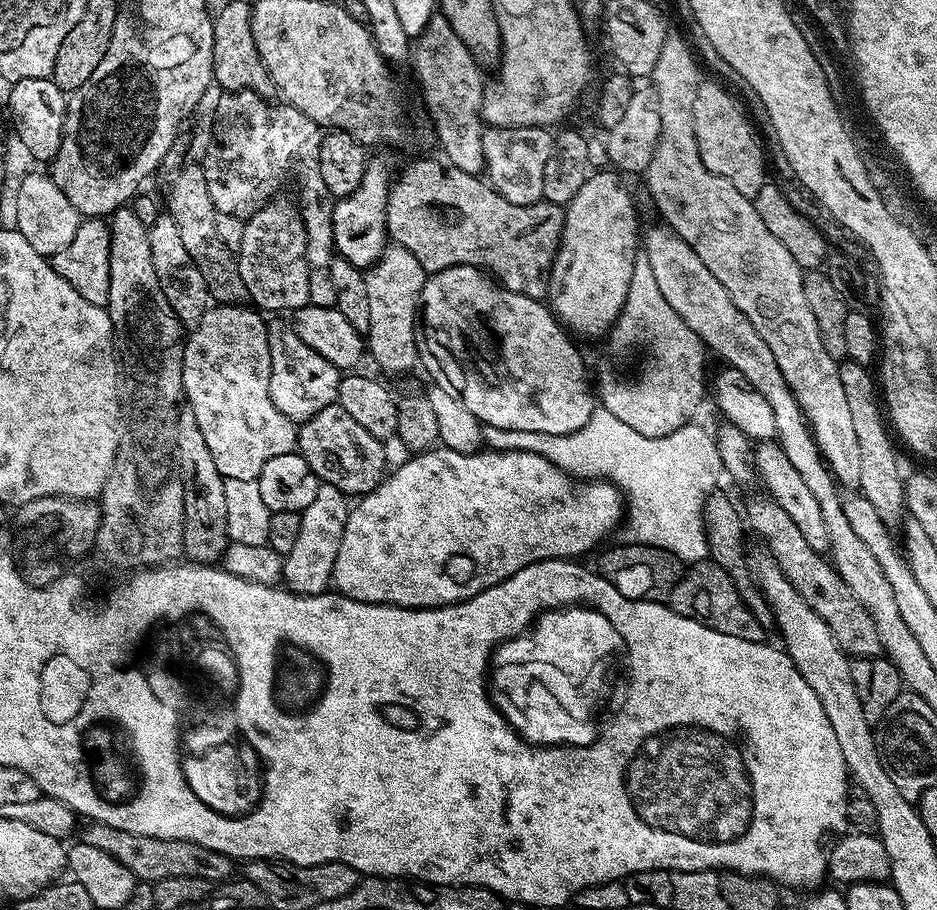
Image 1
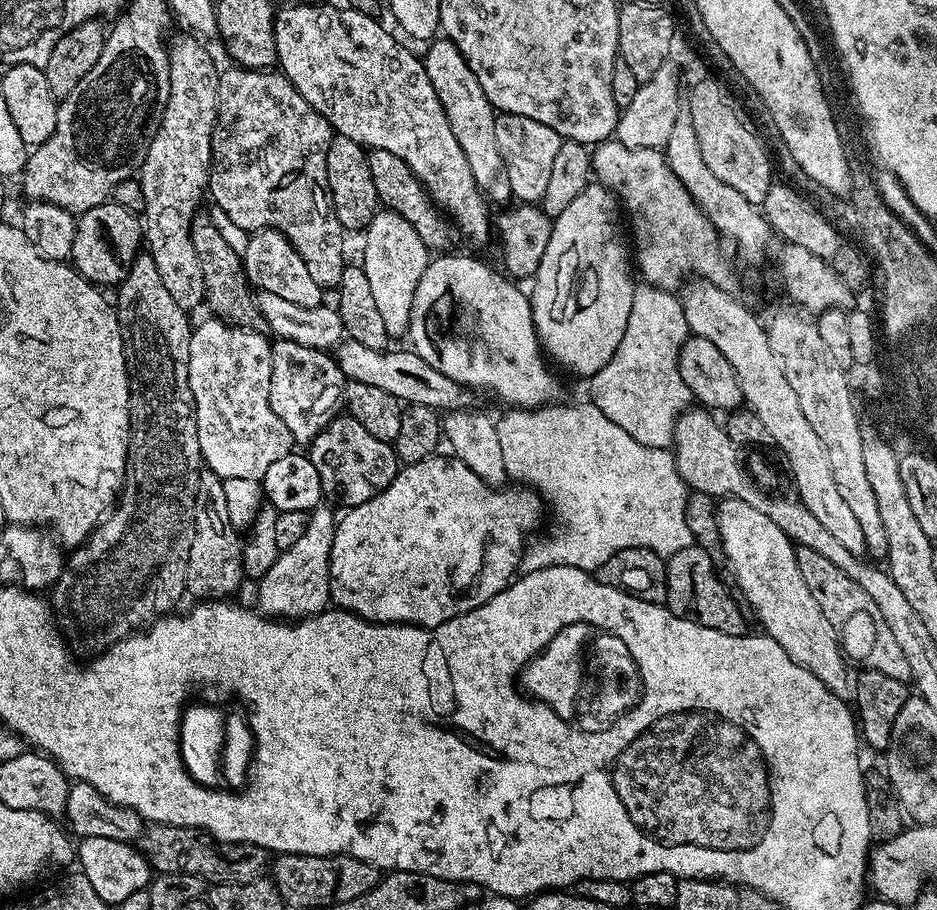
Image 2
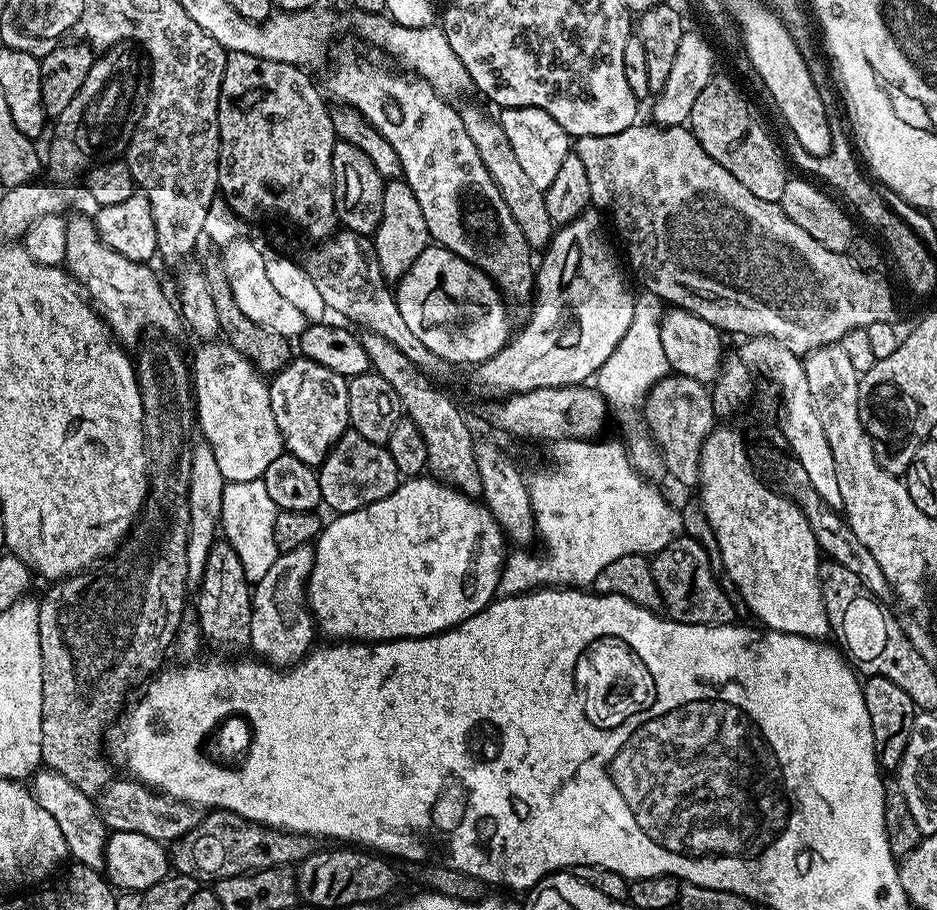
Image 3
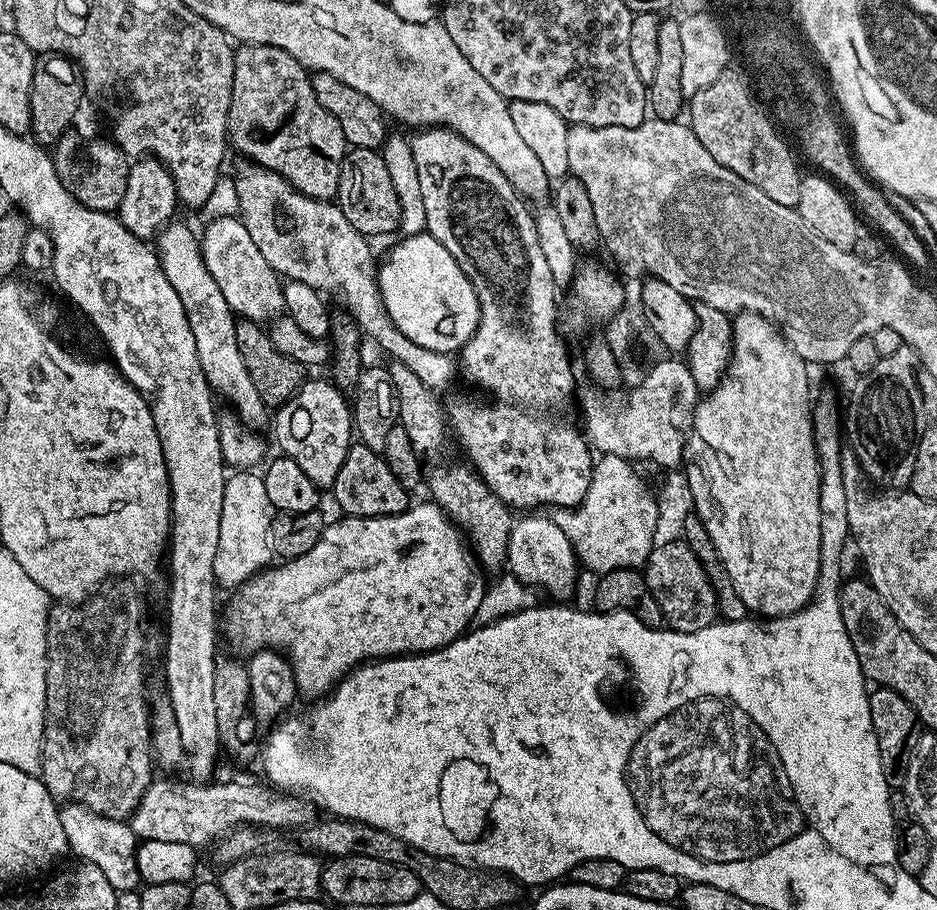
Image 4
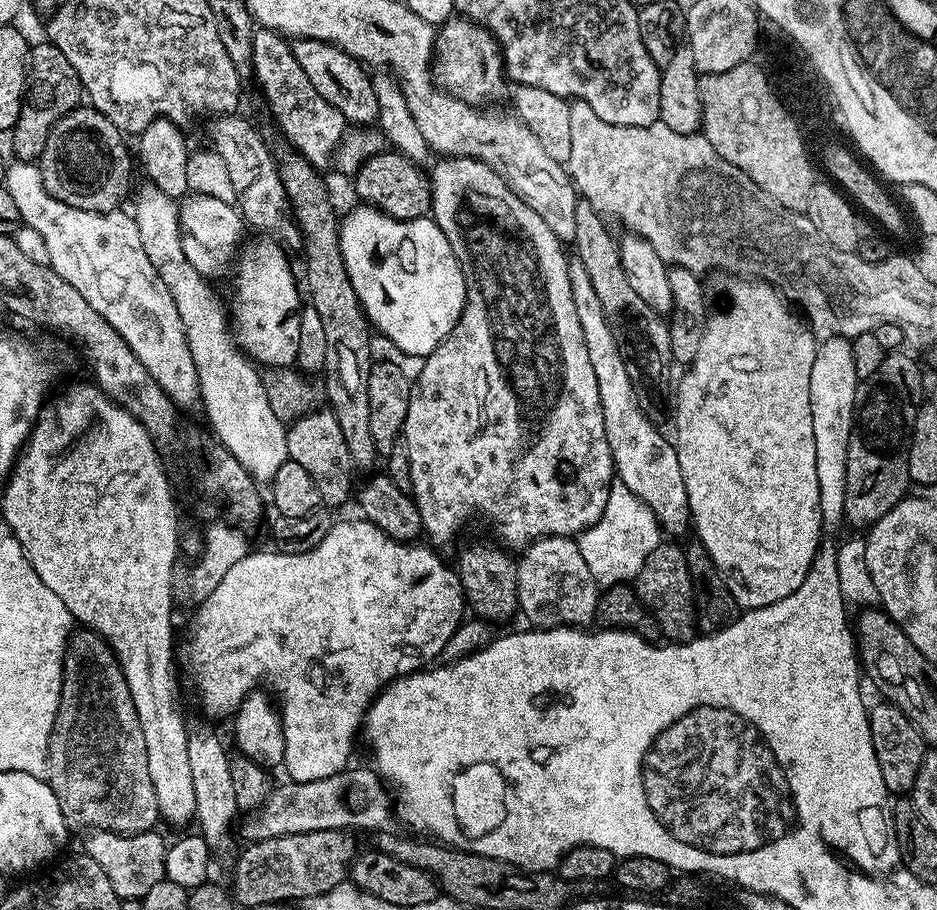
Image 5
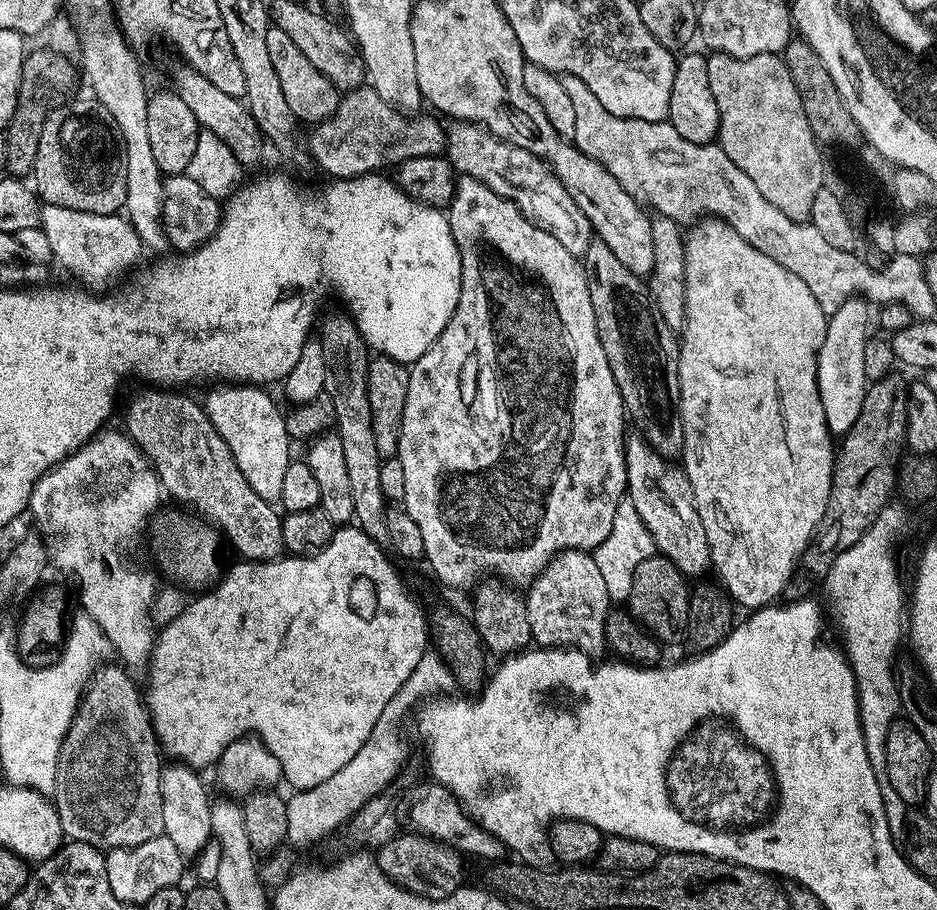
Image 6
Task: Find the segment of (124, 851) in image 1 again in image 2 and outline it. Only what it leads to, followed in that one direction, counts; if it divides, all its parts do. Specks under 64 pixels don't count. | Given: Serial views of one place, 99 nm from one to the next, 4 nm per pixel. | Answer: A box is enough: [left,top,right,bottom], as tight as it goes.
[138,824,270,885]

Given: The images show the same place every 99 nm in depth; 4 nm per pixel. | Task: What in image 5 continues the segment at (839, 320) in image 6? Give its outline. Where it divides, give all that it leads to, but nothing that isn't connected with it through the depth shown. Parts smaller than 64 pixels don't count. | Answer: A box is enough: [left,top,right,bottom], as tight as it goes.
[810,336,859,533]

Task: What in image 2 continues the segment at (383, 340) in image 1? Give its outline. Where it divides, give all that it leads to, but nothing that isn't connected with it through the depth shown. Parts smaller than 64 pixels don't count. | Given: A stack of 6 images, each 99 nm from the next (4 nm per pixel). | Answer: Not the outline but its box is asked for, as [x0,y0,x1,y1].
[362,210,430,338]

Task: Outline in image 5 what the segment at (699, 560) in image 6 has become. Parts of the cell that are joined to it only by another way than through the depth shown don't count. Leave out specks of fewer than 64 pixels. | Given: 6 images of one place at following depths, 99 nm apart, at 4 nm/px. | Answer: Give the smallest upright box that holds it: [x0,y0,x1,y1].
[568,258,692,538]

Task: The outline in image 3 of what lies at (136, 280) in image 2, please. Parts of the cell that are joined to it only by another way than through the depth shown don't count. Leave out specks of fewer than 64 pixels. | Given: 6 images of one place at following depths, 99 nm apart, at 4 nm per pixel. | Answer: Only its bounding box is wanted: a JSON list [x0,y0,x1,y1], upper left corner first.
[38,339,198,794]

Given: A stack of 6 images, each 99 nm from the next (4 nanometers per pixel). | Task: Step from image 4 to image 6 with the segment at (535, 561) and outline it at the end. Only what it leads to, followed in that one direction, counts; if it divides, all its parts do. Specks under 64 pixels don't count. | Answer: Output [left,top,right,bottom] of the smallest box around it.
[526,548,610,652]

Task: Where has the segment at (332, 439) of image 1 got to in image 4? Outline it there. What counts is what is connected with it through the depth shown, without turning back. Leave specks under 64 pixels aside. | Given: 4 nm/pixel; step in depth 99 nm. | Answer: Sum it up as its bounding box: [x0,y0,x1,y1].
[330,442,410,518]

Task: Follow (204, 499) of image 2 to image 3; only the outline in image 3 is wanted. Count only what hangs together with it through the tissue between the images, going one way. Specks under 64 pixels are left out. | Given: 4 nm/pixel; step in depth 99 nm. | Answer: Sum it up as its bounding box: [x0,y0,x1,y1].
[194,538,253,654]

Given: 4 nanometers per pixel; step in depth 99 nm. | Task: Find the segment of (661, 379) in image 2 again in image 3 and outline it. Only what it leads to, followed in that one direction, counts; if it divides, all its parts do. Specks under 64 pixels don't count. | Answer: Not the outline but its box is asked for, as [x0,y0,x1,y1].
[594,291,691,508]

